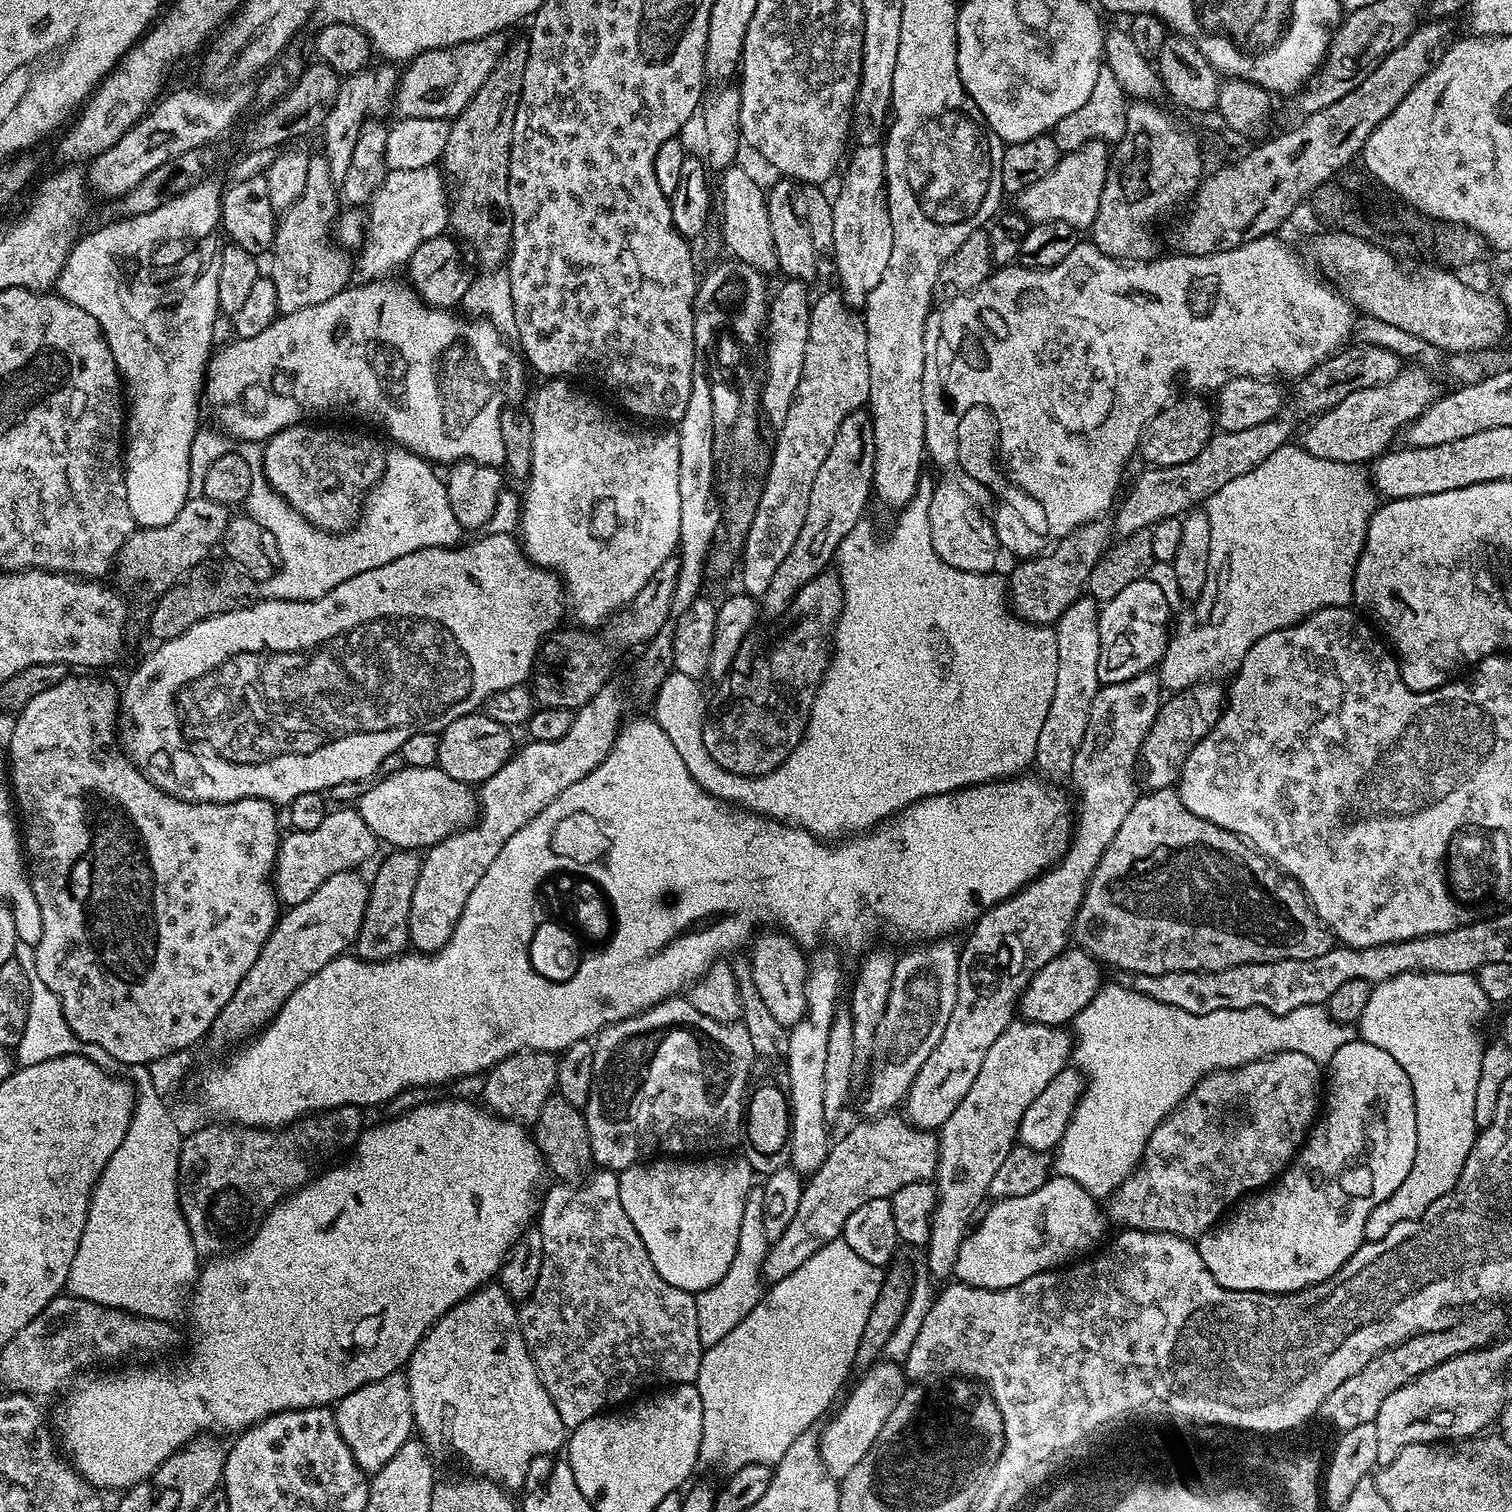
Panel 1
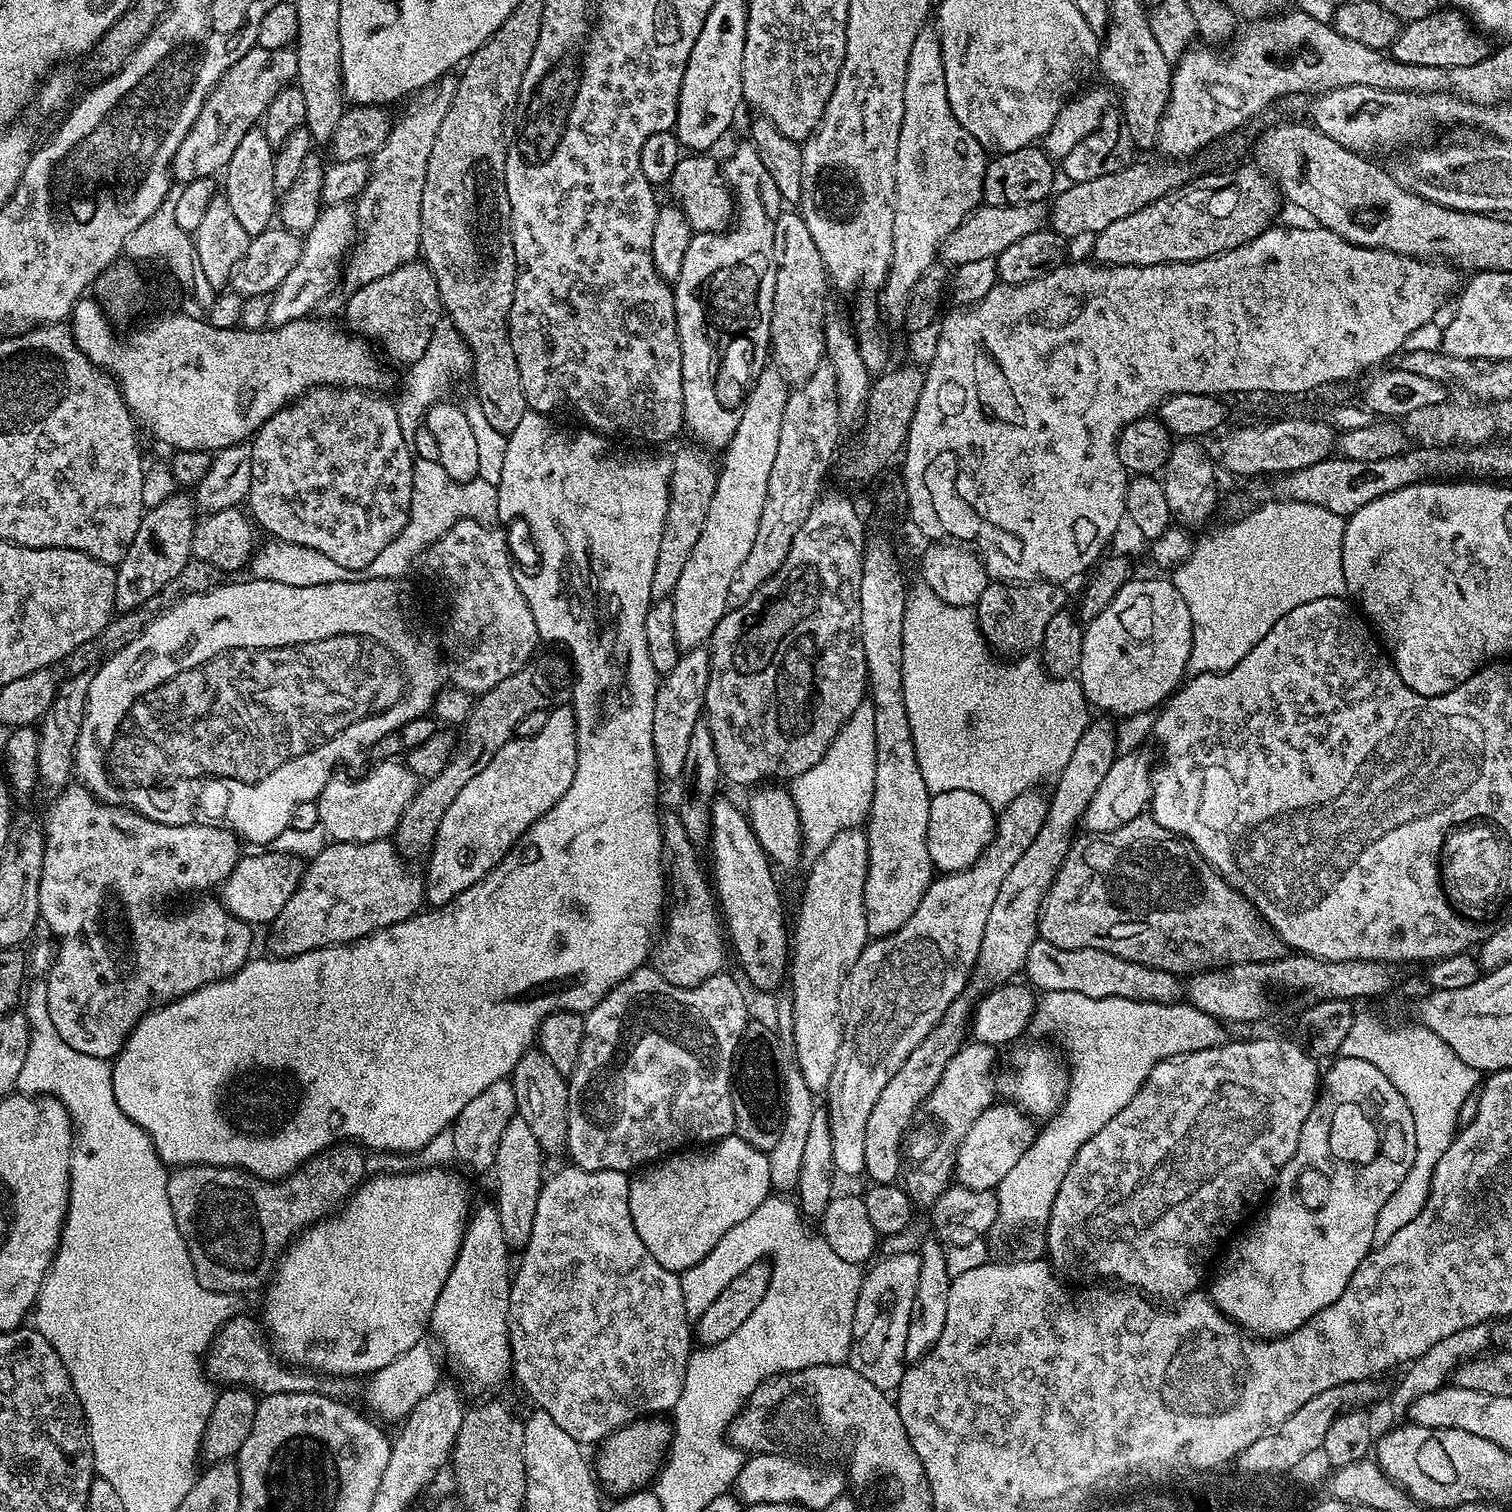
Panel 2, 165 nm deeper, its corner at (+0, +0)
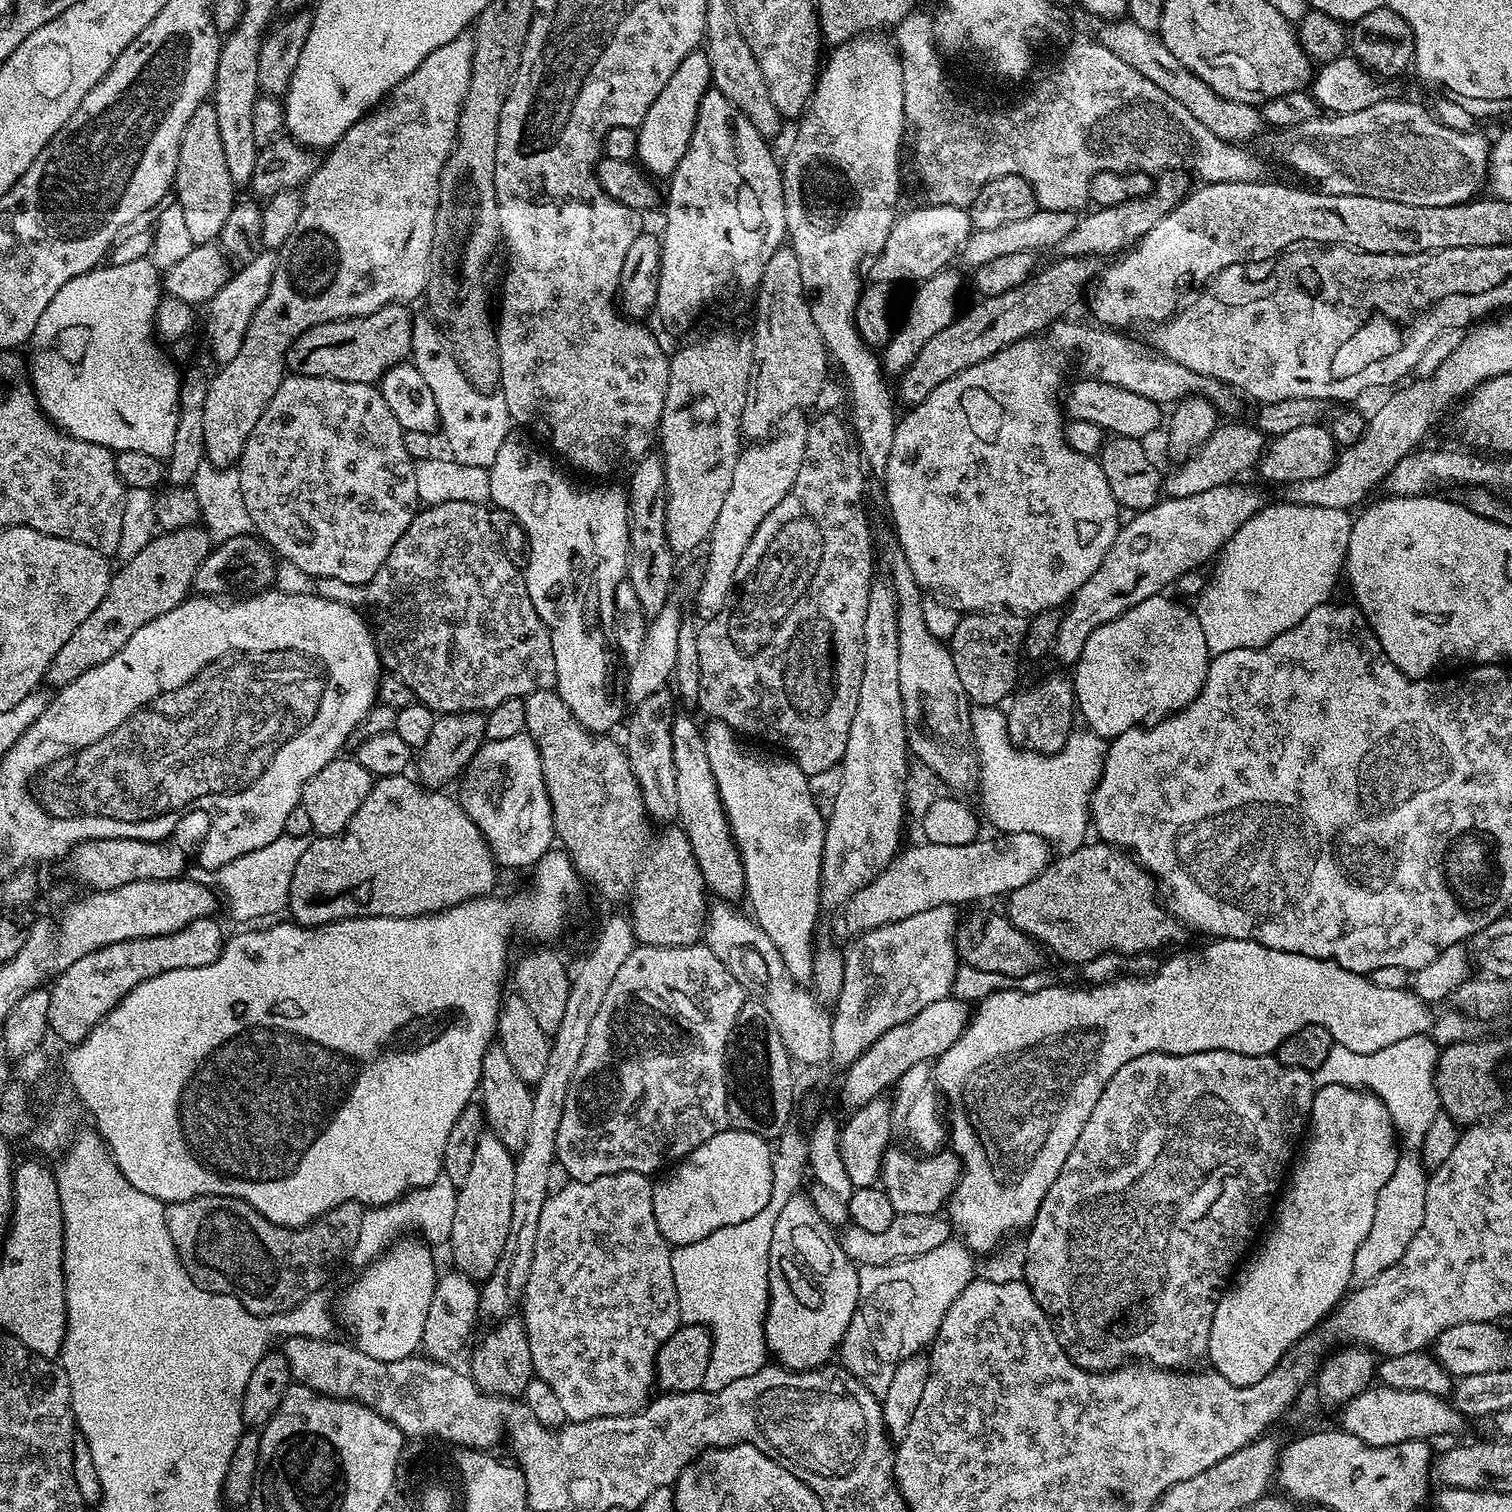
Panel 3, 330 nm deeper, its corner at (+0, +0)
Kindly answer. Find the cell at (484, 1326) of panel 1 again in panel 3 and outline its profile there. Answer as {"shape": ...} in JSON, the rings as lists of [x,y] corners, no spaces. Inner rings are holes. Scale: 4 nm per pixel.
{"shape":[[[484,1134],[479,1137],[469,1172],[455,1189],[457,1192],[454,1192],[454,1203],[447,1221],[446,1245],[452,1251],[452,1260],[456,1263],[453,1265],[465,1274],[489,1274],[502,1260],[500,1254],[508,1244],[508,1228],[511,1226],[515,1166],[515,1159],[495,1136]]]}

